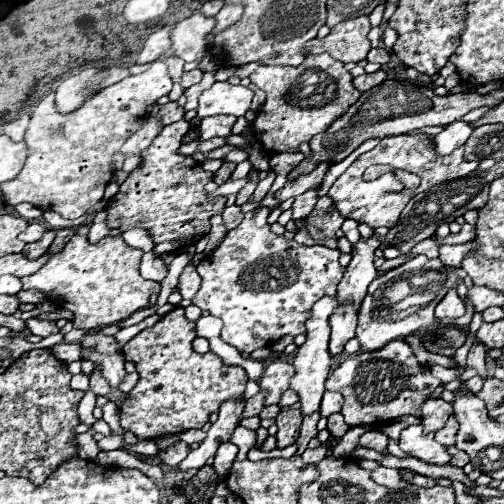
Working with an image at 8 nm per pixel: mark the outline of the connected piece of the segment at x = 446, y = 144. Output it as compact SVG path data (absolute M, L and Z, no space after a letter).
M453 121L449 123L435 139L433 139L433 145L435 145L435 153L437 155L449 155L453 153L455 149L463 147L467 143L467 139L471 137L471 125L465 123L465 121Z

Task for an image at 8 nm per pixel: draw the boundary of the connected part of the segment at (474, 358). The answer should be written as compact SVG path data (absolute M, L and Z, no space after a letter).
M475 341L469 349L469 357L467 357L467 367L475 367L479 371L481 377L487 377L487 369L485 369L485 357L487 357L487 347L481 341Z

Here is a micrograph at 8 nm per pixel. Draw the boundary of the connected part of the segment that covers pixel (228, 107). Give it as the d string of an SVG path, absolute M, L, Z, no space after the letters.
M225 81L213 83L213 87L209 87L203 93L207 93L205 107L223 107L227 115L235 115L235 117L245 115L253 99L253 91L249 87L229 85Z

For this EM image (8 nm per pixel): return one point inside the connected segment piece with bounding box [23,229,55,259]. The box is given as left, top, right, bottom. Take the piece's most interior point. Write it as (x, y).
(33, 250)

